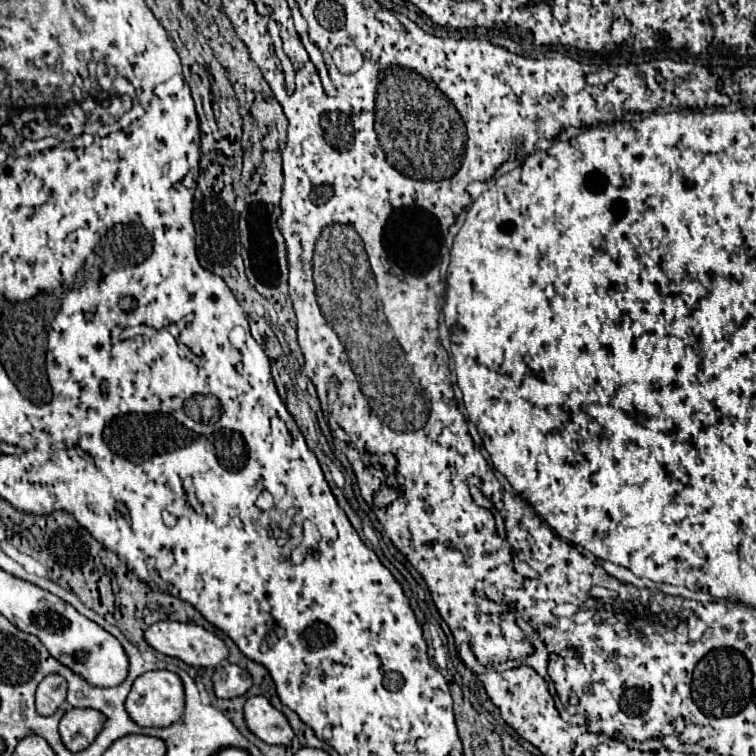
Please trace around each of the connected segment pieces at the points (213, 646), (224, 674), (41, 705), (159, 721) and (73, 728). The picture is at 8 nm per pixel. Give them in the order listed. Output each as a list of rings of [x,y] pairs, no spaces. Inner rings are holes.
[[[160,621],[160,623],[154,623],[152,627],[148,627],[144,637],[156,651],[170,655],[170,657],[178,657],[184,663],[194,665],[194,667],[216,667],[216,665],[220,665],[220,661],[224,657],[228,657],[228,647],[218,635],[214,635],[212,631],[208,631],[200,625],[192,625],[192,623]]]
[[[232,663],[218,667],[212,681],[214,681],[214,691],[220,699],[240,697],[252,687],[250,673],[238,665],[232,665]]]
[[[58,673],[42,679],[36,691],[36,709],[40,715],[52,715],[66,701],[66,679]]]
[[[148,671],[140,675],[126,699],[128,715],[142,727],[168,727],[184,713],[184,685],[174,671]]]
[[[70,709],[60,721],[60,735],[70,751],[86,749],[104,729],[106,717],[98,709]]]

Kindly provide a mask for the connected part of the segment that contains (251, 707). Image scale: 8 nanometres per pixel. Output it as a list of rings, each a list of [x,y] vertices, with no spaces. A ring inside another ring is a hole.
[[[262,695],[250,697],[246,701],[244,719],[248,729],[270,745],[288,745],[294,737],[286,715],[272,707],[272,703]]]

